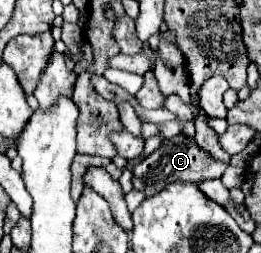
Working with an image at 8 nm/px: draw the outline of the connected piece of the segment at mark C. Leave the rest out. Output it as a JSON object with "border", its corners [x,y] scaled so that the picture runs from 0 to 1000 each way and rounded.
{"border":[[[678,530],[663,545],[632,545],[617,585],[602,585],[540,648],[510,664],[510,688],[517,688],[510,735],[517,751],[548,751],[563,775],[586,775],[655,719],[770,719],[793,704],[847,704],[870,656],[877,648],[839,640],[831,625],[808,625],[808,609],[778,609],[778,593],[747,577],[747,553],[716,545],[709,530]]]}

